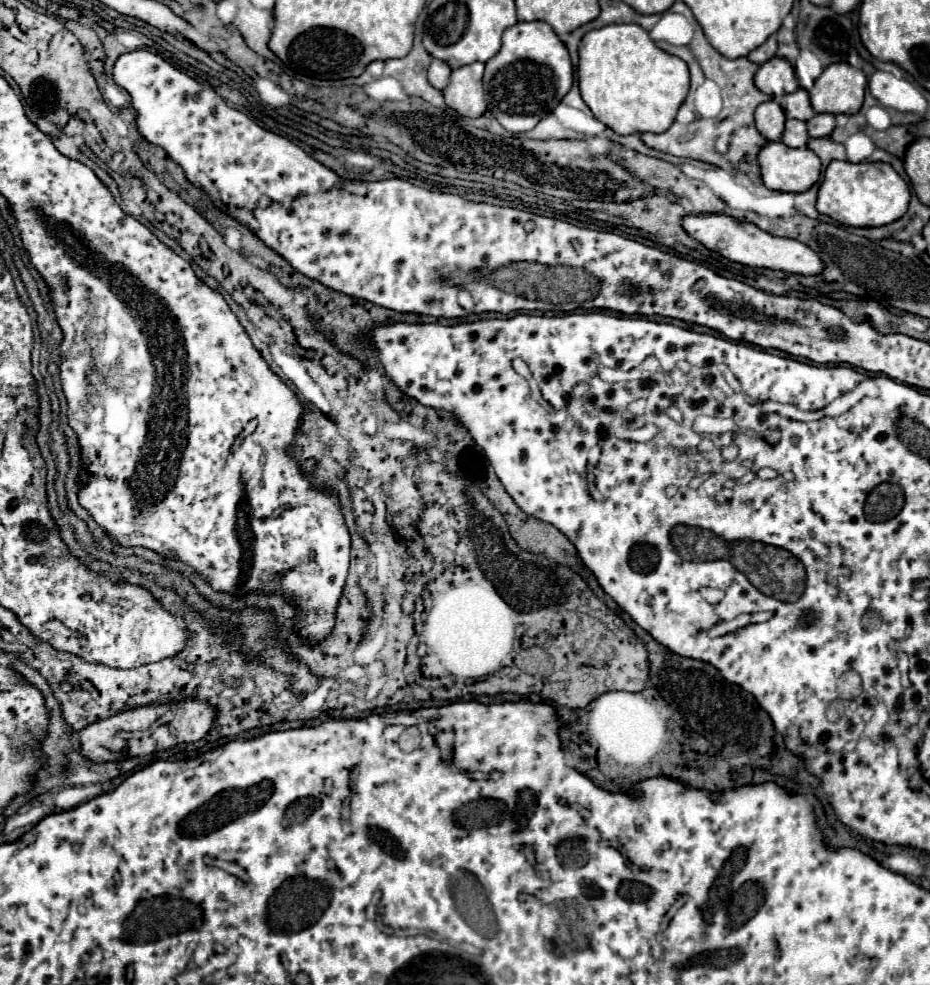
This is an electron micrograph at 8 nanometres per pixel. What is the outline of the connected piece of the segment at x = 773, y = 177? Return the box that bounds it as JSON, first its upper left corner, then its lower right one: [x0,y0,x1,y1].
[759,142,821,192]

